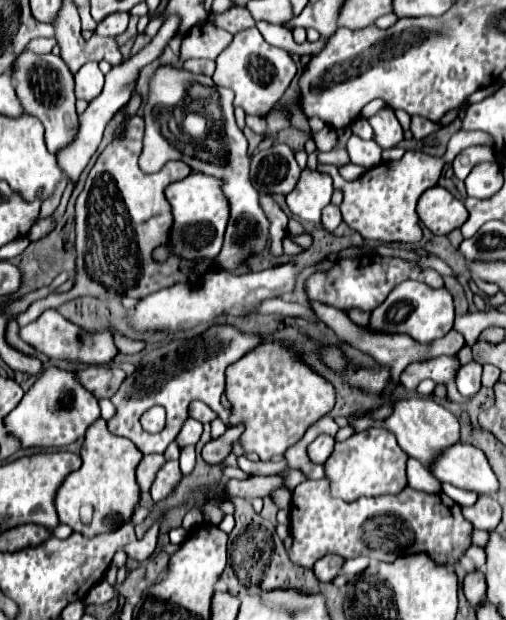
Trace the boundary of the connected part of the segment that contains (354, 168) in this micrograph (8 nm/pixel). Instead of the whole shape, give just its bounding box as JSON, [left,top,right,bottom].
[339,163,366,181]

